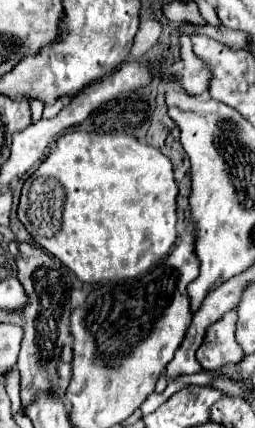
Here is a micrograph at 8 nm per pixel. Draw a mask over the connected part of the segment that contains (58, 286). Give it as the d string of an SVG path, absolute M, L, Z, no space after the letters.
M18 243L18 257L16 257L16 265L18 265L18 279L26 289L26 295L30 297L30 305L28 309L22 311L20 319L22 319L22 329L24 329L24 339L22 339L22 349L20 349L20 357L18 357L18 371L20 371L20 399L22 399L22 411L32 405L36 401L38 395L58 395L62 397L62 401L68 405L66 401L66 391L60 389L58 385L58 361L60 361L60 353L62 353L62 345L64 339L70 335L70 273L68 269L50 253L46 253L42 247L38 245L30 245L30 243Z

